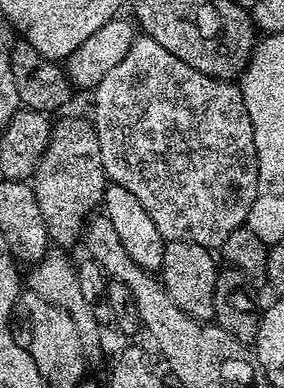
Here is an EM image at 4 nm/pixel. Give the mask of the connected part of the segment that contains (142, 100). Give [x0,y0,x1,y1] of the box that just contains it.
[92,34,257,250]

